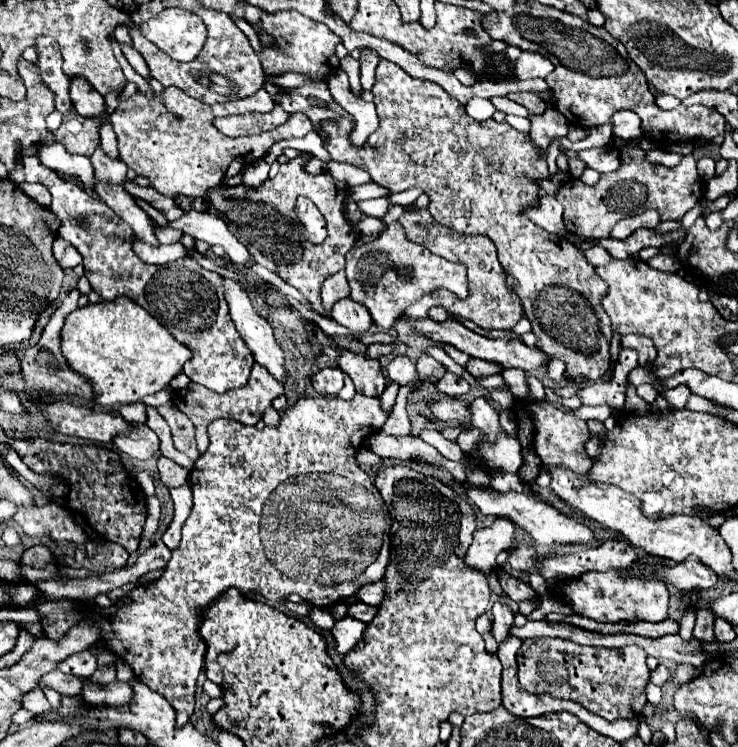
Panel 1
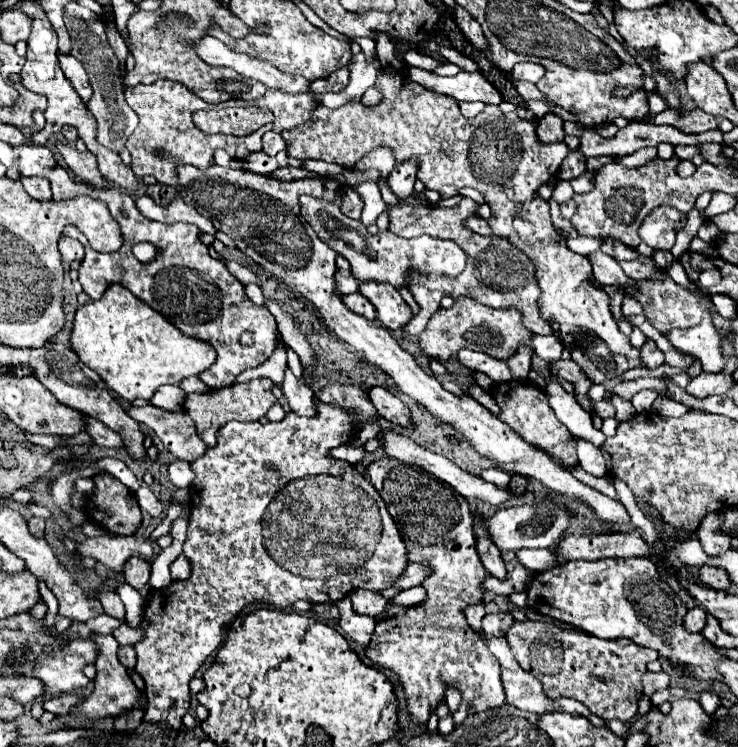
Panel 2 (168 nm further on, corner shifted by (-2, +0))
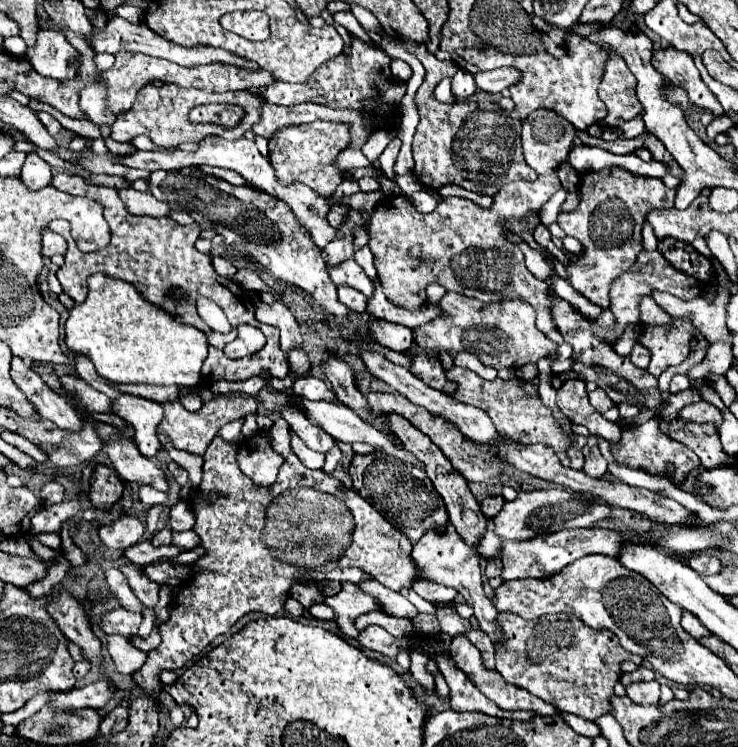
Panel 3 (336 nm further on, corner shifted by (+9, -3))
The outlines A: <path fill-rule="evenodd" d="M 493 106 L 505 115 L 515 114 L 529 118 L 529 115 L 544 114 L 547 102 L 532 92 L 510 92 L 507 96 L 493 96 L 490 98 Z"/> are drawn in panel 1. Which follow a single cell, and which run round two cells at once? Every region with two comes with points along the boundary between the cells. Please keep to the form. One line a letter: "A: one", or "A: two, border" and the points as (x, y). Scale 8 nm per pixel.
A: two, border (506, 97), (521, 104), (529, 114)

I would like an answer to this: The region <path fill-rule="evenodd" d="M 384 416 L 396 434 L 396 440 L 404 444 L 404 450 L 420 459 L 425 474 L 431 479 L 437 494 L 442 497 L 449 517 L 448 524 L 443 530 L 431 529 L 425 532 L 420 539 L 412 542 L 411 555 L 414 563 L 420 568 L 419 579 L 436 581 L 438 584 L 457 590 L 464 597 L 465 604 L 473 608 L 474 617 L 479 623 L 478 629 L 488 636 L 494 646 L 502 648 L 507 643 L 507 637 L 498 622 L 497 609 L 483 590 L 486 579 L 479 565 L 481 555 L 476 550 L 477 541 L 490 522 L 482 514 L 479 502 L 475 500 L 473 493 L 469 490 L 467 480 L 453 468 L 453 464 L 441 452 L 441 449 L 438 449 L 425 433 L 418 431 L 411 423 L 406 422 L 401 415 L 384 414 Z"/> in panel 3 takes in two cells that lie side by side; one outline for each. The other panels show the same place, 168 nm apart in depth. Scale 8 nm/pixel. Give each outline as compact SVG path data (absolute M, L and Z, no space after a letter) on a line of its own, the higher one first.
M384 414L384 416L388 424L391 425L392 431L396 434L396 440L404 444L404 450L420 459L425 474L431 479L435 491L442 497L442 502L445 503L445 510L449 517L448 524L455 527L458 535L461 536L461 539L464 539L469 547L476 548L478 539L481 538L481 534L487 529L490 522L482 514L479 502L475 500L473 493L469 490L467 480L453 468L453 464L425 433L418 431L411 423L406 422L406 419L402 418L401 415Z
M447 524L443 530L431 529L425 532L420 539L412 542L411 555L414 563L420 568L419 579L436 581L438 584L457 590L464 597L465 604L473 608L474 617L479 623L478 629L481 629L497 648L506 645L507 637L498 622L498 611L483 590L486 579L479 565L481 555L476 548L469 547L464 539L461 539L453 525Z

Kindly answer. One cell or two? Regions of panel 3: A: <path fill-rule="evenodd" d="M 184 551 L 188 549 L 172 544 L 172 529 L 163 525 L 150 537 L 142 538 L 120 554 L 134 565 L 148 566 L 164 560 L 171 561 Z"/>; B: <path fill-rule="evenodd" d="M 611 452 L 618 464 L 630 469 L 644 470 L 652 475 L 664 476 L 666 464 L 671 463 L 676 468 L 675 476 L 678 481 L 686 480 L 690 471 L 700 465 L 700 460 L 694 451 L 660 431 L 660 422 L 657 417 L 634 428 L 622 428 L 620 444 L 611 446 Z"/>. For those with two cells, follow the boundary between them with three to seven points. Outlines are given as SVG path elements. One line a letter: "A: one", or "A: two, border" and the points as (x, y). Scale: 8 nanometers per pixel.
A: two, border (150, 537), (150, 542), (155, 546), (171, 544)
B: one

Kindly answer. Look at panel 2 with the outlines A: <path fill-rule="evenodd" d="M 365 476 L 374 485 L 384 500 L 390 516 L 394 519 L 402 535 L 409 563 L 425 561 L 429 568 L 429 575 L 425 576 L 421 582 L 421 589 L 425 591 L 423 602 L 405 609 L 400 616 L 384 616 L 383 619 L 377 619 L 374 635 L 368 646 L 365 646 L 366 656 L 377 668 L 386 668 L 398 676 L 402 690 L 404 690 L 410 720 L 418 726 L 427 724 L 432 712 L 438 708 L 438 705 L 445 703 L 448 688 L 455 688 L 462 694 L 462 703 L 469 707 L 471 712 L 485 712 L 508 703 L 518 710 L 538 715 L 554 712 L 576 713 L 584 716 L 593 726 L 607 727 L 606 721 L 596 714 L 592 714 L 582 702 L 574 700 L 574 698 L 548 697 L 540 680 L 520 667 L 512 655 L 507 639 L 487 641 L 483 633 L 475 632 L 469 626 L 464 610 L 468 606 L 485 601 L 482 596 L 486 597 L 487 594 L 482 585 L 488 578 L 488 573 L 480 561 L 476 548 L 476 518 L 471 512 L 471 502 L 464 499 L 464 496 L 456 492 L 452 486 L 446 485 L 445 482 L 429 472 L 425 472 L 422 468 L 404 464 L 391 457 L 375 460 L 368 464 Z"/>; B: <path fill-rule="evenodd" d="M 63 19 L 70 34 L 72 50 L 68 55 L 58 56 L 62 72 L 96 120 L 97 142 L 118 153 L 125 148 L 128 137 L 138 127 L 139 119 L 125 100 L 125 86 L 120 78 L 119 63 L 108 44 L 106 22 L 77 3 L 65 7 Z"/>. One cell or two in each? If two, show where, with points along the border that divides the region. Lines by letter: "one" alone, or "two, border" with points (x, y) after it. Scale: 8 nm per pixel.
A: two, border (488, 641), (487, 648), (499, 662), (501, 684), (506, 702)
B: two, border (70, 54), (79, 61), (88, 76), (92, 95), (87, 103)

